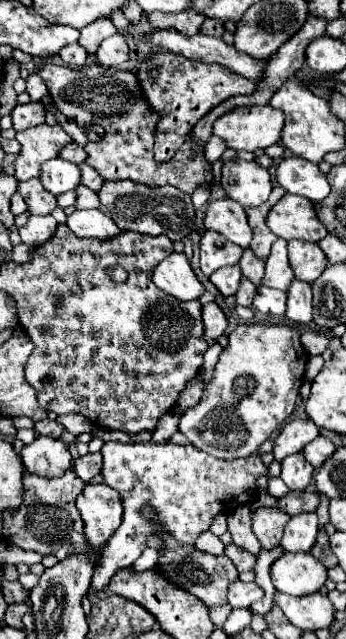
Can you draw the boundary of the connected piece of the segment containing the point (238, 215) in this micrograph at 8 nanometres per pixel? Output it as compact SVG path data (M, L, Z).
M232 199L212 201L206 209L204 225L210 231L222 233L228 241L240 247L248 247L252 241L252 231L246 221L246 211L240 203Z

